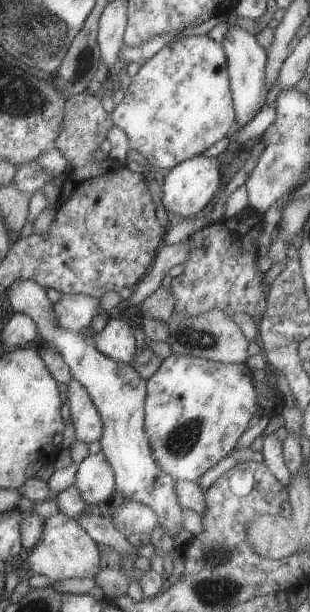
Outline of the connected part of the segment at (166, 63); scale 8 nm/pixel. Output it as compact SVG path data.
M207 35L166 43L151 58L141 61L139 70L130 78L121 102L109 117L113 125L127 135L130 149L141 153L155 173L163 169L170 170L179 162L200 155L216 141L223 139L235 121L226 57L220 44Z

